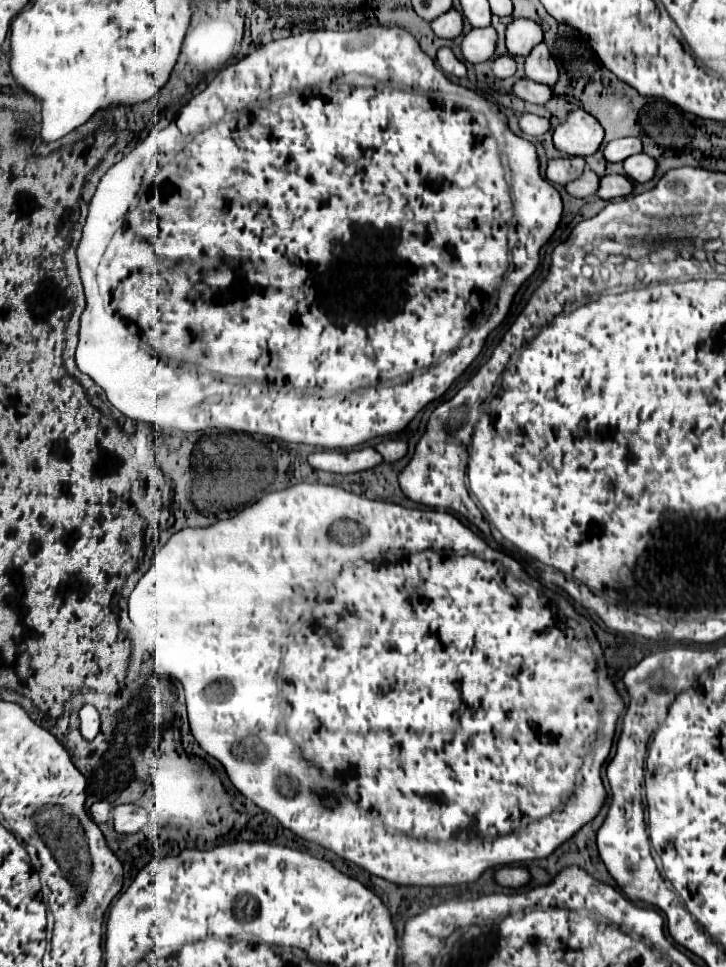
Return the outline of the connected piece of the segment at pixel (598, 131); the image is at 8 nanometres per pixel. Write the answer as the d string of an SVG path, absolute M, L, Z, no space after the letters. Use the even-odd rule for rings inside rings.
M577 108L567 114L553 132L555 148L567 156L593 154L603 142L601 124L585 110Z

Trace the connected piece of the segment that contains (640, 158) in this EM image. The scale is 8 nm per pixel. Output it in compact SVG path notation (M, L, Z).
M633 154L627 160L623 160L623 168L625 168L625 176L633 182L649 182L655 174L655 162L653 158L649 158L647 154Z

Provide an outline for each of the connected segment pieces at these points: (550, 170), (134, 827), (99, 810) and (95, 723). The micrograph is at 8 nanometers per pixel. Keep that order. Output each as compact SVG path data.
M551 158L551 160L547 162L545 176L547 176L547 180L553 182L553 184L565 184L565 182L577 178L577 176L579 176L579 170L573 168L571 158Z
M119 804L113 810L113 824L119 834L133 834L147 822L147 812L135 804Z
M101 800L95 802L93 806L91 806L91 816L93 816L93 820L97 822L97 824L101 824L101 822L107 822L109 820L109 816L111 816L111 804L107 802L107 800Z
M83 706L79 710L79 718L81 718L81 734L87 740L93 740L99 732L99 714L93 706Z

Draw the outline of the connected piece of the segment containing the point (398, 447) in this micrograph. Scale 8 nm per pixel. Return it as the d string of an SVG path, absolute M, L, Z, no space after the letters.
M385 440L375 446L375 450L383 456L385 462L395 462L407 454L407 442L403 440Z

